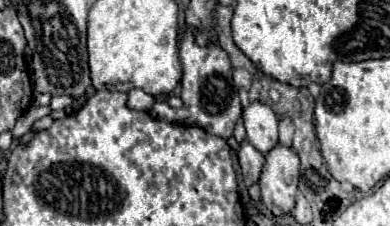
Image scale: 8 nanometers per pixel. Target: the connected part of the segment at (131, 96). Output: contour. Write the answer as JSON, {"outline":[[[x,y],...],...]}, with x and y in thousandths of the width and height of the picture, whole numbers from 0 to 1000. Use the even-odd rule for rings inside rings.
{"outline":[[[333,394],[328,412],[328,438],[323,438],[323,465],[328,482],[349,482],[349,491],[385,491],[390,465],[395,465],[395,429],[369,412],[364,394]]]}

